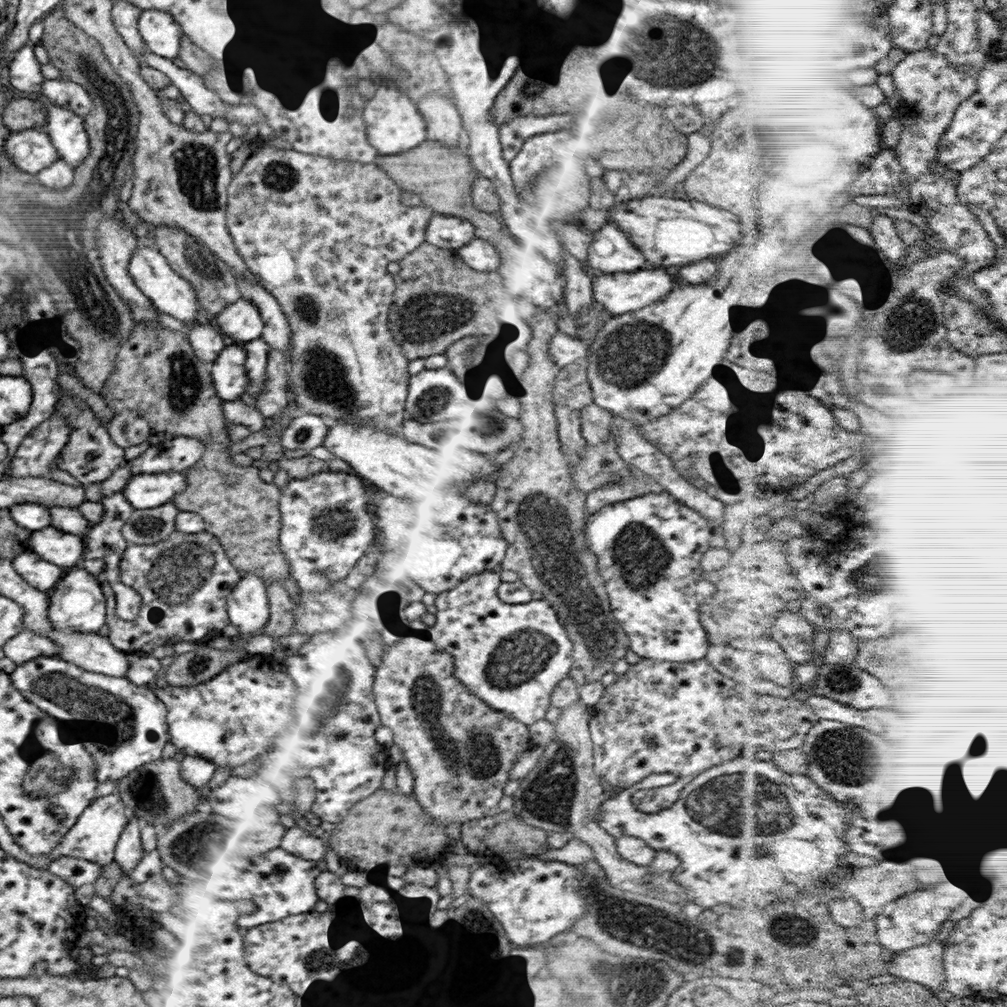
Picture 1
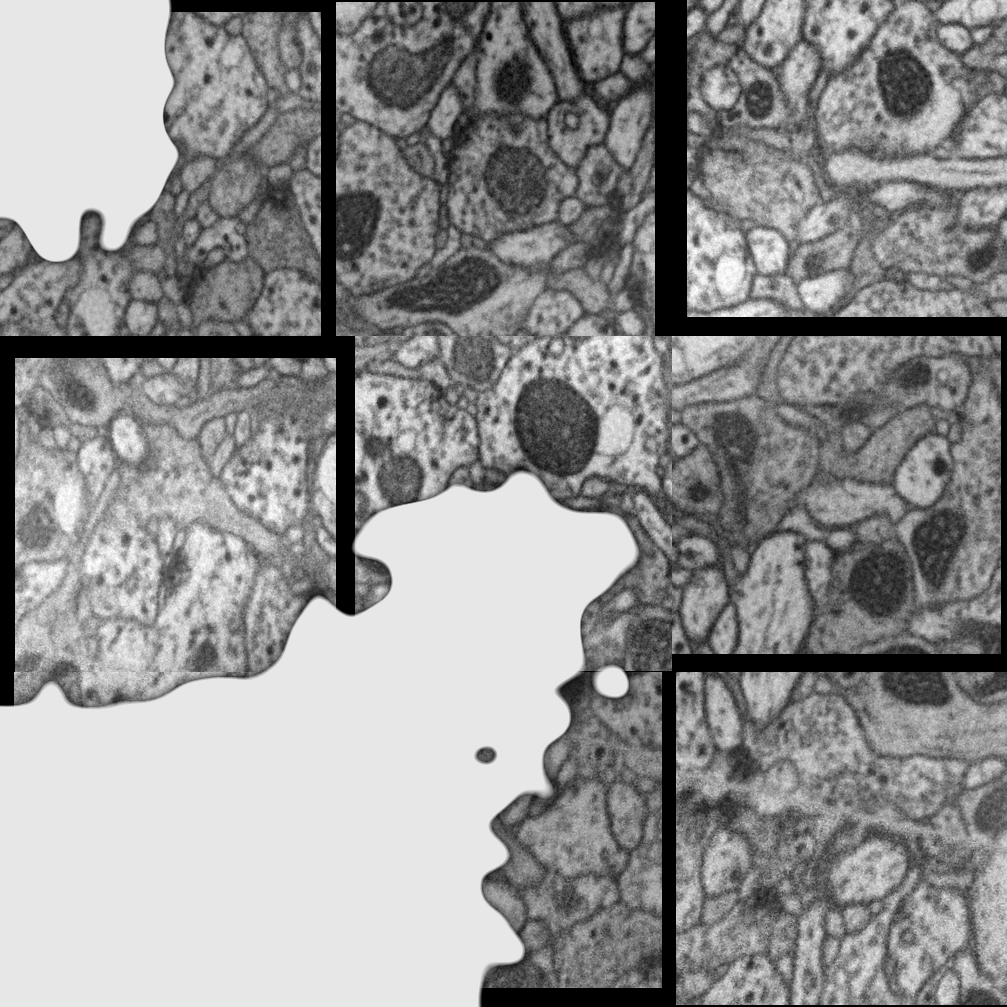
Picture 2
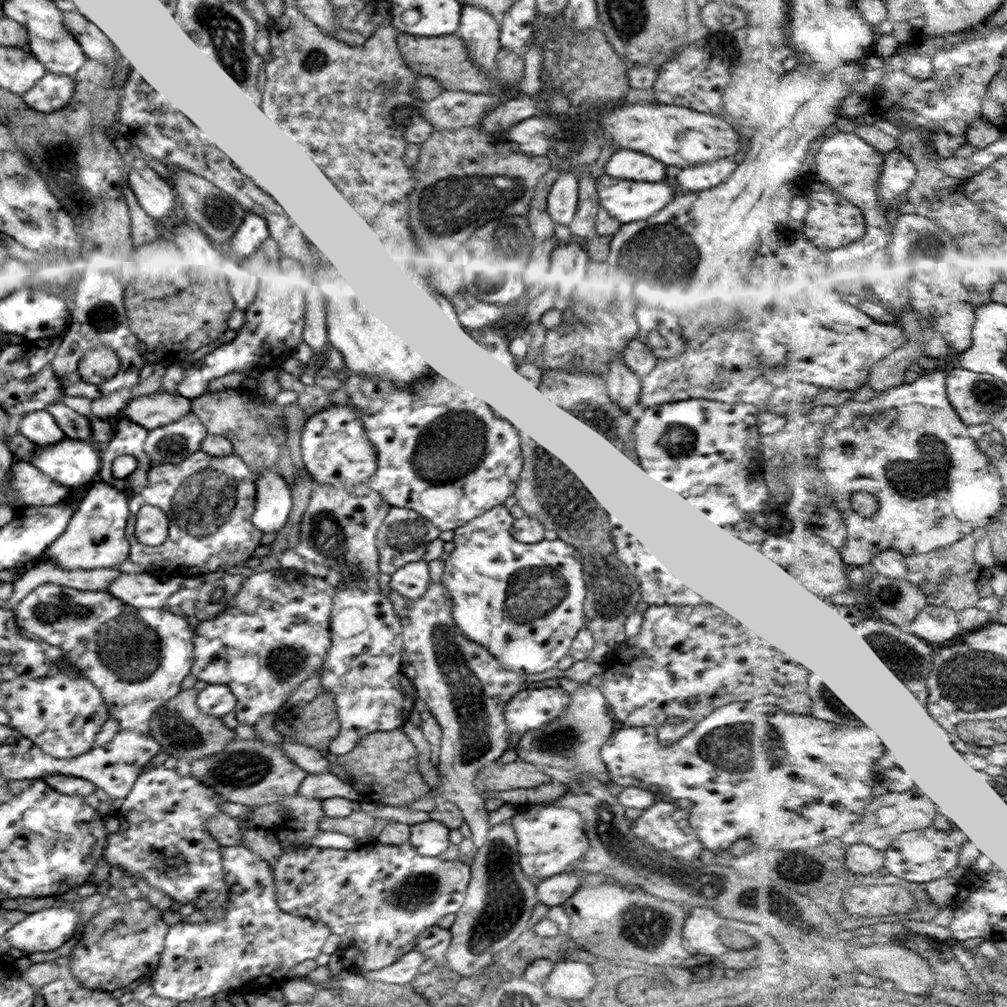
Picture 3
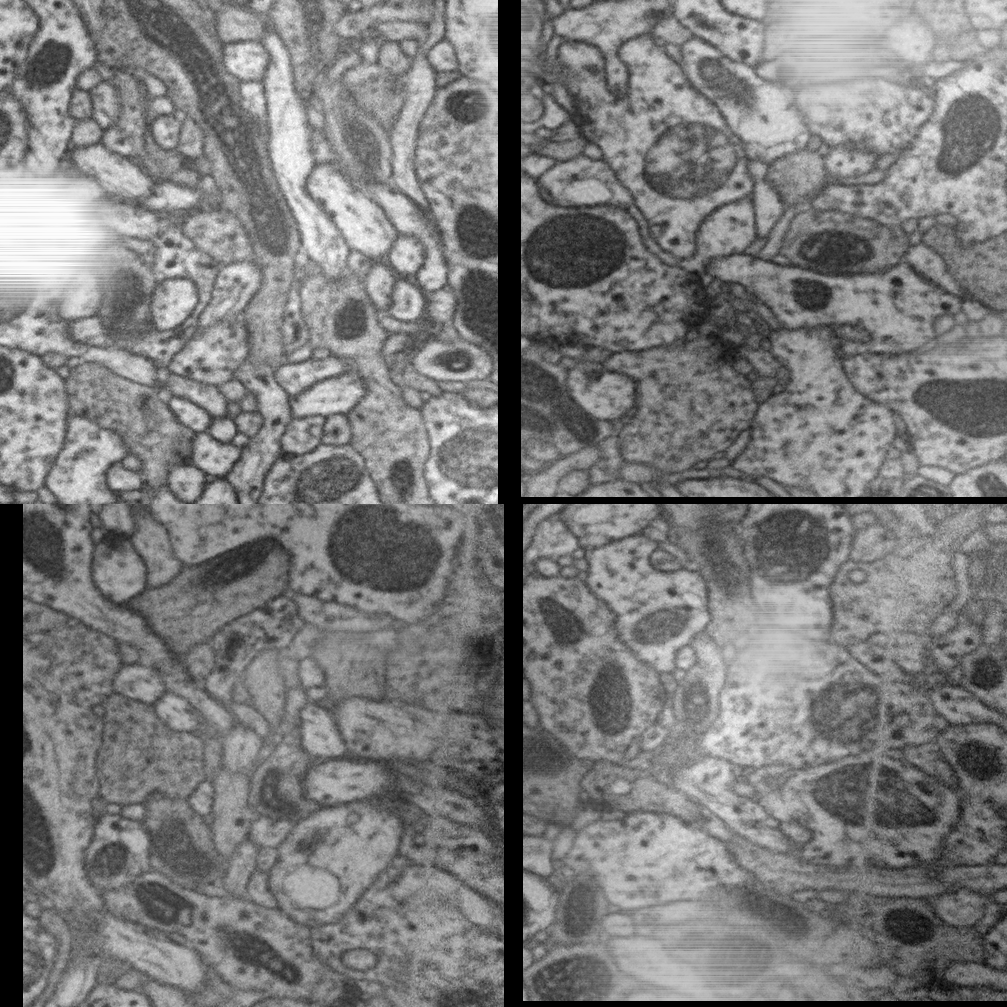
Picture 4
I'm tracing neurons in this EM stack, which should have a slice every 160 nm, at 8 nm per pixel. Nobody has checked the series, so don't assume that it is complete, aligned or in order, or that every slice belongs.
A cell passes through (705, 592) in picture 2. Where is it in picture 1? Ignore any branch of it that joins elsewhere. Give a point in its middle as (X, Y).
(620, 294)

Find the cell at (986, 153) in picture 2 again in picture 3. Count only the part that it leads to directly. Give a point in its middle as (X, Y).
(54, 91)

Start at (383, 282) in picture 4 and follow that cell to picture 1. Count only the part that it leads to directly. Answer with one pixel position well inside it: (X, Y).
(207, 342)

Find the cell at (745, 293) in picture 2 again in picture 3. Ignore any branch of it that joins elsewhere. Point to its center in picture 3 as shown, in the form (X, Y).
(273, 327)

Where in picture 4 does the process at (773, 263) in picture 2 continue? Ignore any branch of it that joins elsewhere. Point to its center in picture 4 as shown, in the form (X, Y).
(408, 304)

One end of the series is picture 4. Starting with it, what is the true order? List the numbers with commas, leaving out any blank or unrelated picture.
4, 1, 3, 2

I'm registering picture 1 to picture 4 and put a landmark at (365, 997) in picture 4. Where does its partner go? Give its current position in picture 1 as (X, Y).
(703, 498)

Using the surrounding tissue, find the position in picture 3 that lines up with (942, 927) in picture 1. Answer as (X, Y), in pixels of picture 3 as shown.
(955, 864)

